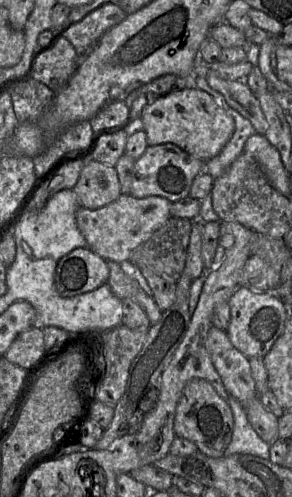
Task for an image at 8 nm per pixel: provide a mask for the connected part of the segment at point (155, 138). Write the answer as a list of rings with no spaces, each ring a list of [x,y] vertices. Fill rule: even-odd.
[[[186,88],[174,89],[146,106],[138,121],[138,126],[146,132],[149,146],[172,143],[196,159],[206,162],[217,156],[229,142],[235,130],[235,121],[225,109],[218,106],[208,92],[198,88]]]

